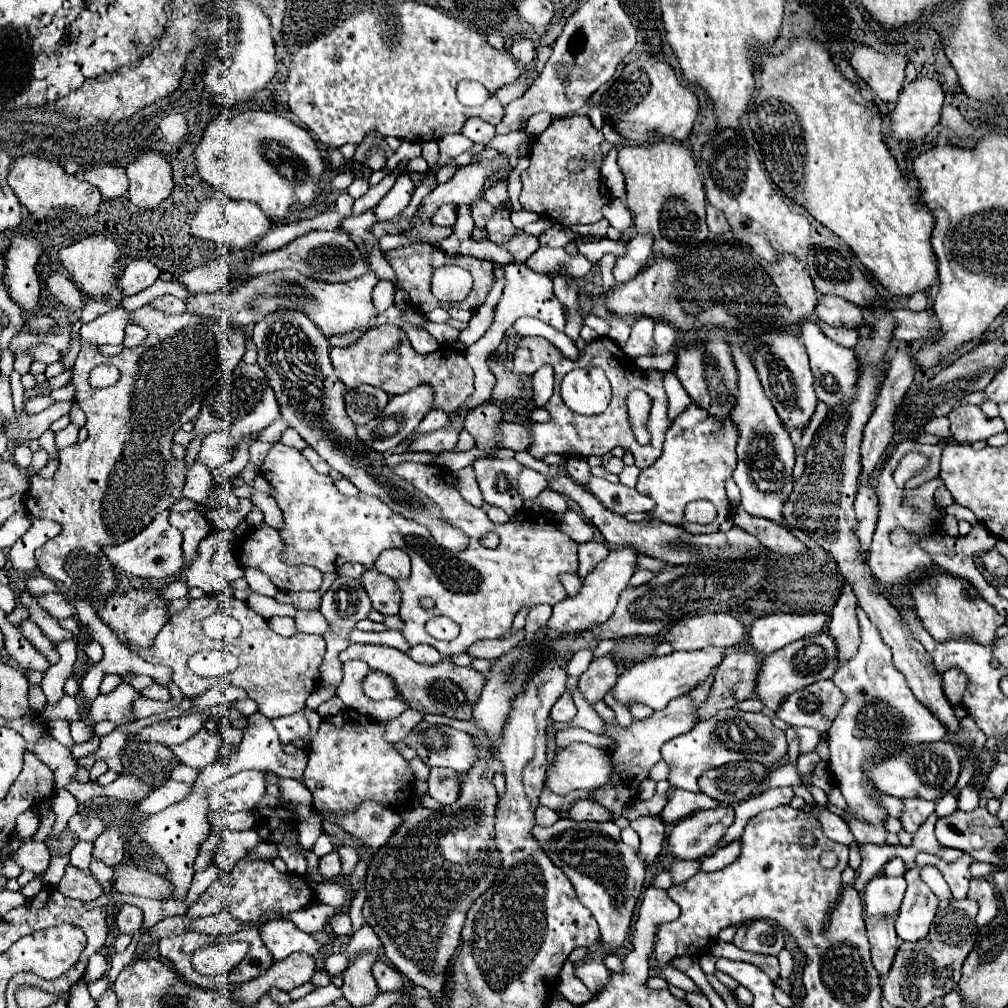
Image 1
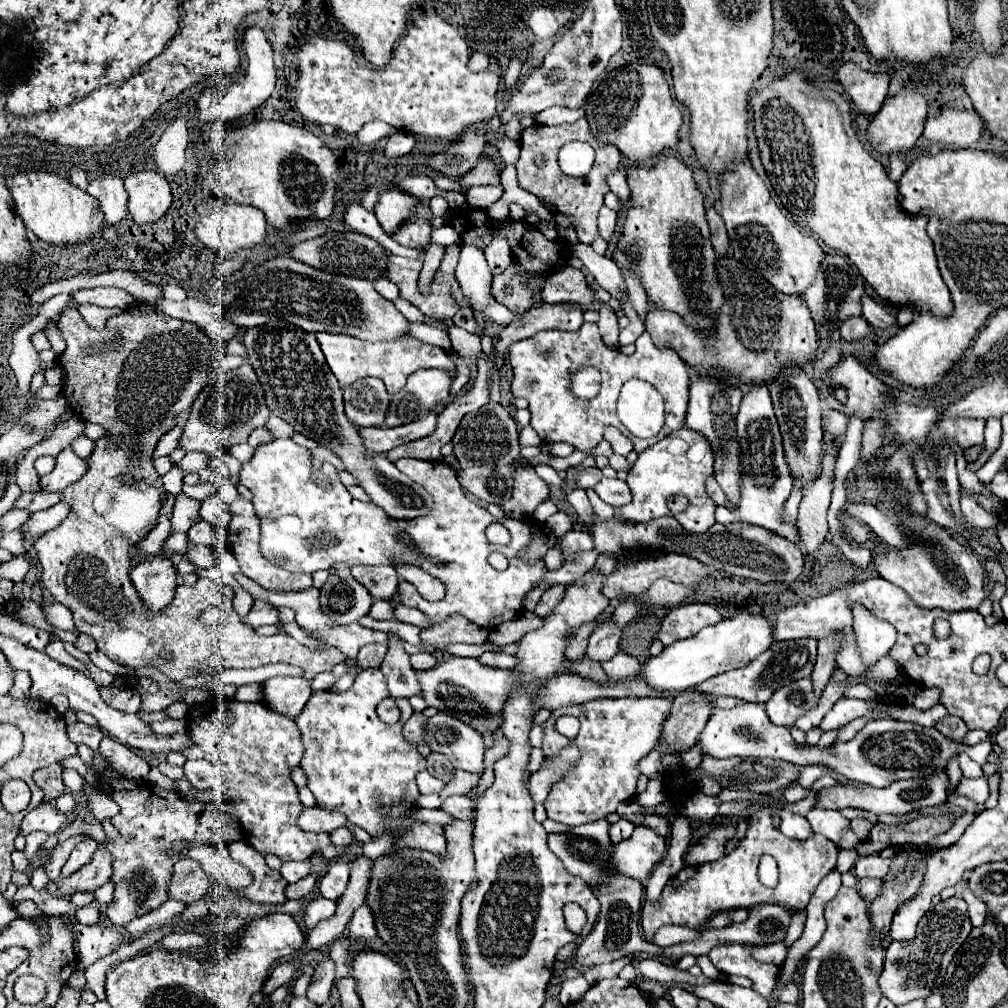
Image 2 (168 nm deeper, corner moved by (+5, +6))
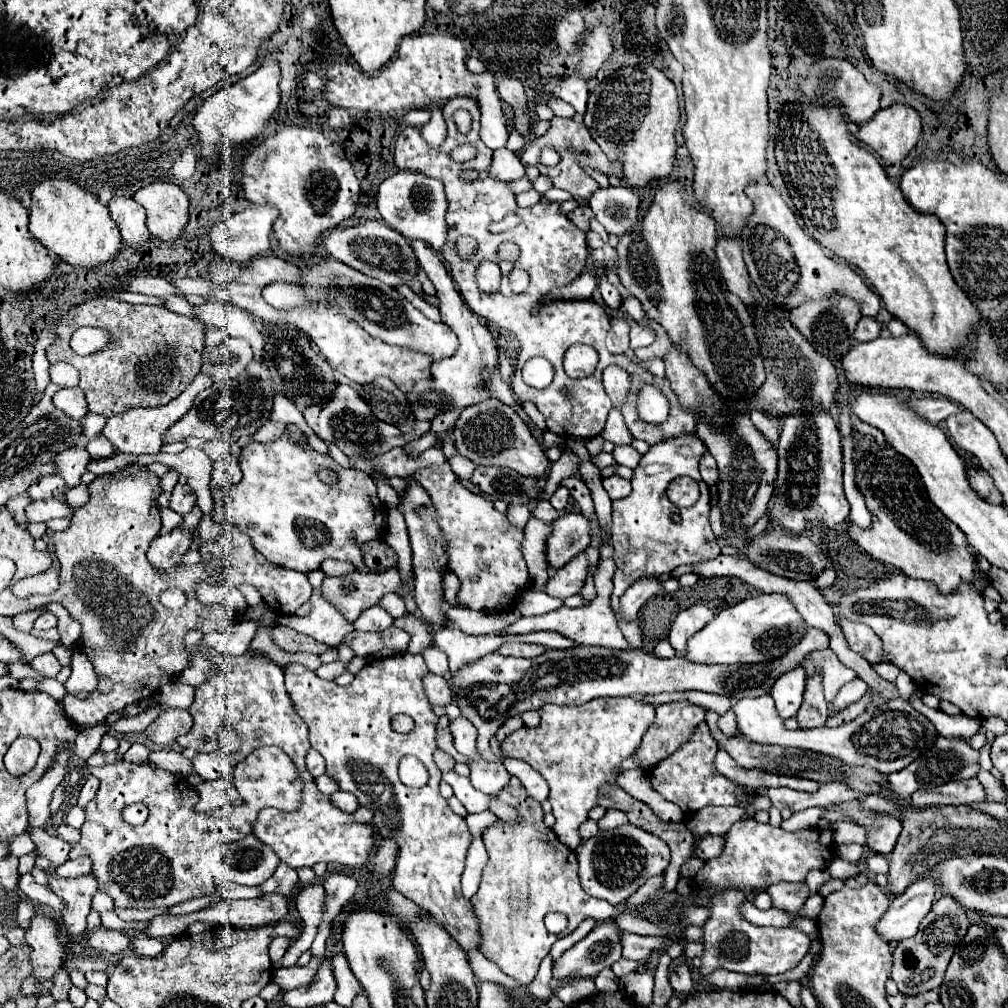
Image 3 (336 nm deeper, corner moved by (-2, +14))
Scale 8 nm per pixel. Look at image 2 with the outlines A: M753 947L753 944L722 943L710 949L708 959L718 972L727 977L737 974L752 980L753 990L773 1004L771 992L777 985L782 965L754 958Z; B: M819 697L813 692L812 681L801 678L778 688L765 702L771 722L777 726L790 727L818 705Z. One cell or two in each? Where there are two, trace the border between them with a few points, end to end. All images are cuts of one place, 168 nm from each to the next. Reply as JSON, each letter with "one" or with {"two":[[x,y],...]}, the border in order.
{"A":"one","B":"one"}

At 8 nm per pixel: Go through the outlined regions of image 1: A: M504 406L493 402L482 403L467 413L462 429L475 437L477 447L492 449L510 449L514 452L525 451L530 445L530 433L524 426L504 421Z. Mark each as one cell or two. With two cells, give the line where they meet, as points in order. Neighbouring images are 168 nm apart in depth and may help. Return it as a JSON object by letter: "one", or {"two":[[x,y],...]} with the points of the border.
{"A":{"two":[[503,420],[498,426],[497,445],[499,447]]}}

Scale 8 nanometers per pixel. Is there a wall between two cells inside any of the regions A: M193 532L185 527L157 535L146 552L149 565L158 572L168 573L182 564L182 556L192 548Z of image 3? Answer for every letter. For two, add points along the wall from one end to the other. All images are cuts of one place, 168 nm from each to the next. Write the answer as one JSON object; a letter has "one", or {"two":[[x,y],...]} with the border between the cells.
{"A":"one"}

